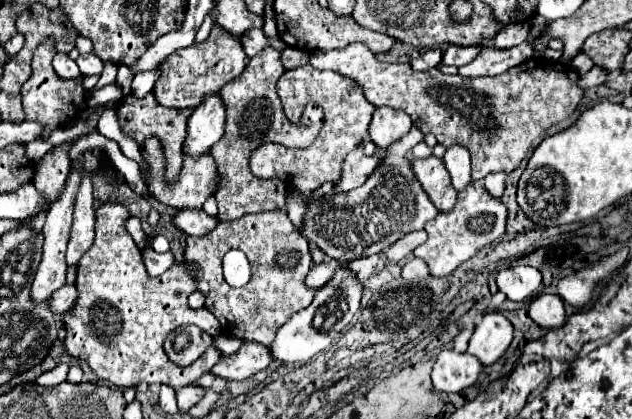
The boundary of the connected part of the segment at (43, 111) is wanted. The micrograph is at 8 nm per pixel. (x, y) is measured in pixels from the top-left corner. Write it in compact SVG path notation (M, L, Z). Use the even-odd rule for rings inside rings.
M47 37L47 41L43 41L35 49L33 63L31 63L33 73L21 87L25 115L27 115L29 121L39 121L39 123L47 125L45 137L53 129L73 125L75 121L79 121L79 113L83 113L83 109L87 109L87 91L81 87L81 83L77 83L77 81L59 81L57 73L53 73L52 60L56 53L54 40Z

